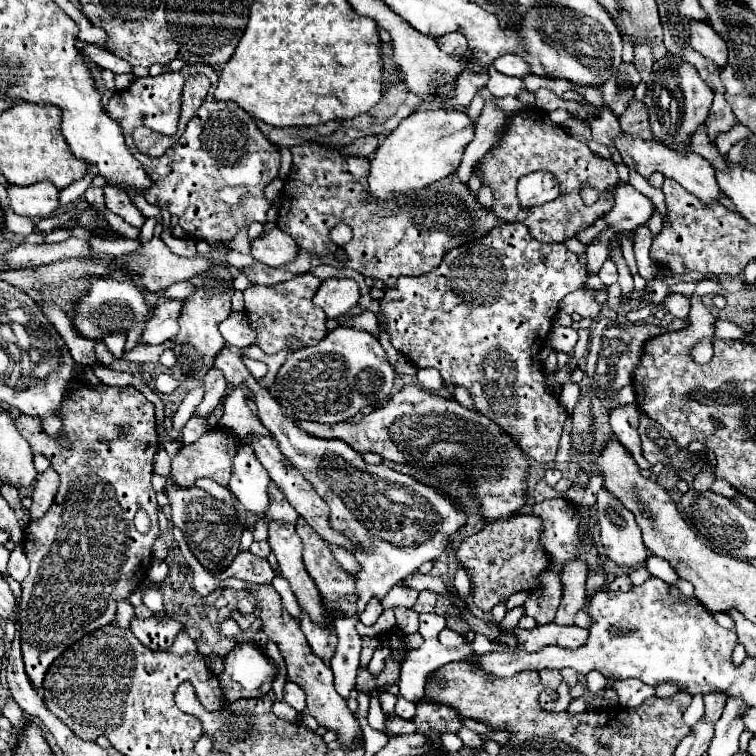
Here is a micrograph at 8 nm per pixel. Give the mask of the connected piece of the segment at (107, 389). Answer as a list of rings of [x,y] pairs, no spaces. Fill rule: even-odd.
[[[101,384],[95,390],[79,386],[73,388],[67,400],[63,400],[61,418],[71,448],[63,448],[57,440],[49,438],[41,430],[41,420],[25,414],[15,418],[15,426],[21,432],[21,436],[29,442],[31,450],[45,454],[51,460],[51,468],[59,474],[59,492],[51,508],[41,520],[29,522],[29,526],[23,532],[23,550],[31,562],[31,570],[21,584],[21,620],[17,622],[17,626],[21,630],[25,674],[29,676],[33,688],[43,686],[45,672],[61,652],[65,652],[85,634],[115,620],[117,600],[127,598],[145,580],[147,570],[151,566],[153,540],[161,534],[157,526],[159,504],[151,486],[153,456],[155,450],[159,450],[153,404],[131,386],[117,388]],[[117,426],[129,428],[129,434],[119,436]],[[137,510],[145,510],[151,518],[151,528],[147,534],[137,532],[133,524],[133,516],[137,514]]]

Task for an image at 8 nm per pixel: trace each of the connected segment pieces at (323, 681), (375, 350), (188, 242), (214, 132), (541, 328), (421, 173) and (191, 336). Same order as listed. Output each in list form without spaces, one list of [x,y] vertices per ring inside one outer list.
[[[249,584],[249,592],[257,598],[259,606],[259,618],[263,620],[263,632],[279,646],[281,656],[285,658],[287,666],[287,678],[295,684],[299,684],[307,696],[307,712],[317,720],[319,726],[337,732],[337,742],[343,744],[347,750],[351,750],[355,744],[363,744],[363,732],[353,716],[353,712],[347,708],[347,700],[339,696],[333,688],[333,672],[329,666],[323,664],[321,658],[317,658],[307,644],[305,634],[299,628],[299,622],[283,608],[279,592],[271,584]]]
[[[339,326],[321,344],[293,352],[279,368],[271,394],[297,420],[337,424],[353,418],[363,406],[385,400],[393,380],[395,368],[389,364],[379,338],[355,326]]]
[[[163,232],[161,234],[161,240],[169,246],[169,250],[173,252],[173,254],[177,254],[177,256],[187,256],[187,258],[191,258],[191,256],[195,256],[197,252],[195,252],[195,240],[193,238],[175,238],[173,234],[169,234],[169,232]]]
[[[129,88],[123,92],[115,92],[107,104],[107,114],[115,120],[119,120],[117,124],[121,126],[123,134],[125,134],[125,144],[131,150],[131,154],[143,164],[145,174],[149,176],[149,180],[153,182],[151,188],[147,188],[143,192],[145,200],[157,208],[167,208],[171,212],[171,216],[177,218],[177,224],[189,232],[195,238],[203,238],[205,242],[211,244],[213,250],[221,250],[223,246],[219,244],[221,240],[231,240],[239,228],[249,226],[251,222],[267,222],[267,210],[271,208],[269,200],[265,198],[265,186],[277,178],[277,170],[279,170],[279,152],[277,148],[261,134],[261,130],[257,128],[255,120],[241,110],[235,102],[217,102],[213,98],[213,92],[207,94],[205,102],[201,104],[201,108],[197,110],[197,114],[187,122],[187,128],[183,132],[183,136],[179,138],[179,142],[169,148],[163,156],[159,158],[149,158],[141,152],[137,152],[133,138],[131,138],[131,130],[137,126],[135,122],[129,122]]]
[[[509,222],[509,224],[503,224],[495,230],[489,232],[489,236],[481,238],[479,242],[475,244],[465,244],[461,248],[455,248],[451,252],[447,252],[443,256],[443,262],[439,268],[435,268],[433,272],[425,274],[425,276],[419,276],[419,278],[409,278],[409,276],[401,276],[397,288],[393,290],[385,290],[385,296],[383,300],[379,300],[381,304],[381,320],[385,322],[387,330],[389,330],[389,336],[391,336],[391,344],[397,352],[401,352],[403,356],[407,356],[417,368],[437,368],[443,382],[445,384],[455,384],[455,386],[465,386],[469,390],[469,394],[473,396],[473,402],[475,402],[475,408],[479,412],[483,412],[485,416],[489,416],[495,424],[499,424],[507,434],[513,434],[515,440],[519,440],[519,446],[523,448],[525,454],[529,454],[535,462],[541,462],[541,464],[549,464],[555,460],[555,454],[557,454],[557,446],[559,446],[559,438],[561,438],[561,432],[563,432],[563,424],[567,420],[567,412],[565,408],[559,404],[557,396],[545,388],[545,370],[543,370],[543,364],[541,364],[541,358],[539,358],[539,350],[545,346],[547,342],[547,334],[553,326],[553,318],[559,310],[559,302],[573,290],[579,290],[581,286],[585,286],[587,282],[587,270],[585,266],[579,262],[579,256],[569,252],[565,248],[565,244],[537,244],[537,240],[533,240],[529,236],[529,230],[523,226],[523,224],[517,224],[517,222]]]
[[[433,110],[407,116],[377,148],[371,158],[369,190],[379,200],[389,200],[397,192],[425,188],[457,170],[467,144],[475,138],[475,126],[465,112]]]
[[[213,262],[207,272],[191,276],[189,282],[195,286],[195,292],[183,302],[179,328],[181,332],[175,338],[175,356],[181,372],[189,378],[201,380],[205,372],[213,366],[217,352],[225,346],[221,334],[217,332],[217,324],[231,314],[231,296],[233,296],[233,276],[227,270],[225,262]]]

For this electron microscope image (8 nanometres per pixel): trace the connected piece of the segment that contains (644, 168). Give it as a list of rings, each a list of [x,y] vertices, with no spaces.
[[[619,132],[619,136],[615,138],[615,148],[619,150],[623,164],[645,178],[651,176],[653,172],[661,172],[665,178],[679,182],[687,192],[691,192],[693,196],[697,196],[703,202],[717,200],[719,196],[723,196],[723,192],[717,186],[717,180],[713,176],[713,166],[705,158],[697,156],[695,152],[689,152],[689,156],[677,156],[677,152],[669,152],[669,148],[665,148],[657,140],[643,140],[643,138],[635,138],[631,134],[623,134],[623,132]]]

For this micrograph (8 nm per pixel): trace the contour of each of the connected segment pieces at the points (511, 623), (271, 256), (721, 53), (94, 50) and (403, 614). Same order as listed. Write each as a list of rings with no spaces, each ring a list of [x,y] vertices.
[[[513,608],[513,610],[509,610],[507,614],[505,614],[505,618],[501,620],[501,626],[503,628],[515,628],[517,626],[517,622],[519,622],[519,618],[525,614],[525,608]]]
[[[271,228],[251,240],[251,256],[267,266],[283,266],[297,256],[297,244],[289,234],[279,228]]]
[[[693,24],[689,32],[689,44],[693,44],[697,52],[703,52],[705,58],[713,60],[721,68],[727,64],[727,44],[709,24]]]
[[[87,44],[87,46],[83,48],[83,54],[89,56],[97,66],[101,66],[101,68],[105,68],[105,70],[111,70],[113,74],[127,74],[127,72],[133,70],[129,62],[121,60],[121,58],[115,56],[113,52],[109,52],[109,50],[101,48],[101,46],[95,46],[95,44]]]
[[[395,608],[397,624],[405,634],[415,634],[419,630],[419,616],[407,608]]]

